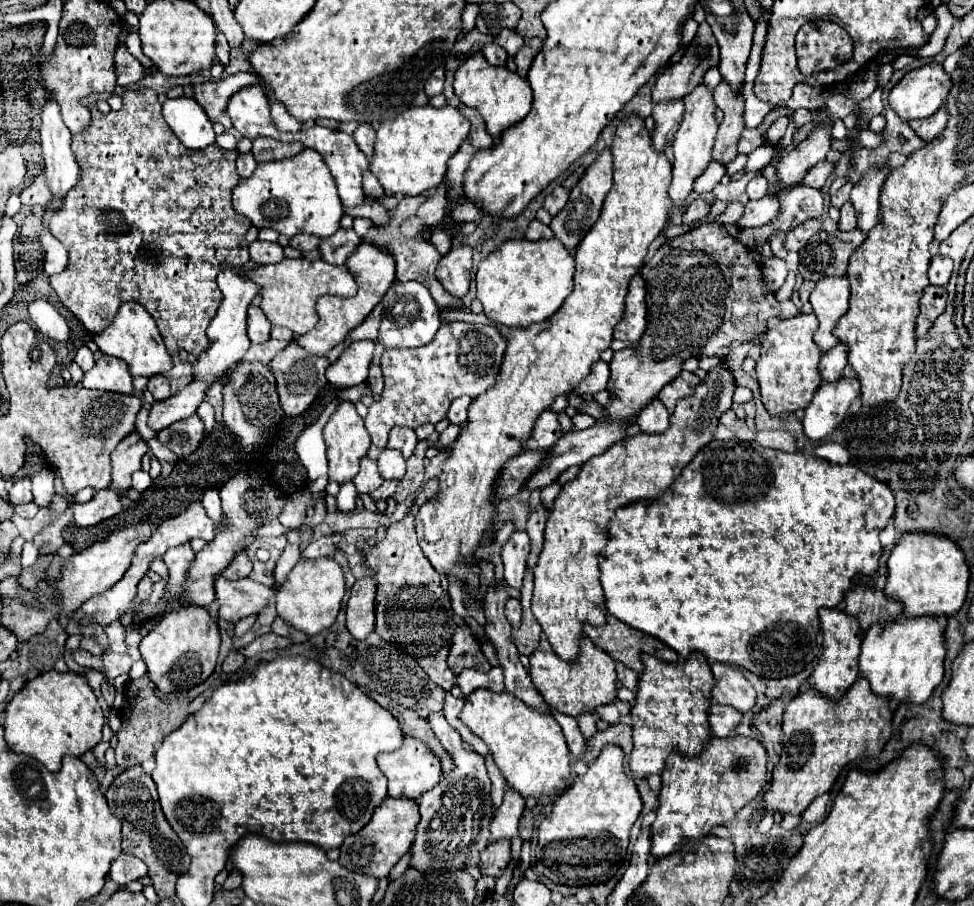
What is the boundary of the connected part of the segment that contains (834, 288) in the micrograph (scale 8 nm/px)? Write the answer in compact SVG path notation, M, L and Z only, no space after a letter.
M845 276L823 278L811 292L809 302L819 320L815 342L823 352L827 352L829 348L839 344L839 338L833 334L833 328L849 308L849 280Z

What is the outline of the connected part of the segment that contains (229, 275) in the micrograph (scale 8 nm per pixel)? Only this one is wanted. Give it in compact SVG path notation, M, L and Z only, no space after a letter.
M249 262L249 264L243 266L241 274L233 272L233 270L221 270L219 272L217 284L219 284L219 288L223 292L223 302L221 302L221 308L219 308L217 316L211 320L209 328L207 328L209 346L207 346L207 350L201 356L197 356L193 360L193 376L191 376L189 384L185 384L179 390L179 394L169 396L163 402L153 402L153 406L149 410L149 426L155 430L155 434L159 434L163 428L167 428L169 424L173 424L177 420L183 420L183 418L195 414L197 406L205 400L205 394L211 388L211 384L215 382L215 378L221 376L227 368L235 366L245 356L245 352L249 350L251 342L247 338L247 324L245 324L245 320L247 320L247 308L249 308L251 300L259 294L259 290L257 290L257 286L253 282L245 280L245 272L249 272L253 268L257 268L257 266L253 262Z

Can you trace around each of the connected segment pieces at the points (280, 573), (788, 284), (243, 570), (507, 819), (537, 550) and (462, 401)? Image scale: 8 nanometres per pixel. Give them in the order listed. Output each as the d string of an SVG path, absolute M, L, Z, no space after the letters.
M301 543L287 544L283 554L281 554L281 558L279 558L279 562L277 562L277 576L275 576L277 584L285 582L287 574L291 572L291 568L297 564L299 558L301 558Z
M789 272L789 276L787 276L785 284L783 284L783 286L781 286L781 290L775 294L775 298L777 298L779 302L789 300L789 298L791 298L791 292L793 292L793 286L795 286L795 272Z
M245 548L233 556L233 562L229 562L229 566L221 572L221 576L227 580L239 580L239 578L247 578L251 570L253 570L253 562L247 556L247 548Z
M505 782L505 798L491 822L491 838L513 838L517 836L517 824L525 810L525 800Z
M537 506L535 512L529 514L529 520L527 520L527 534L531 538L531 552L527 556L527 568L533 570L535 564L537 564L537 558L541 554L541 548L543 548L543 530L545 530L545 522L547 522L547 510L543 506Z
M461 396L461 398L455 398L451 408L449 408L449 414L447 418L451 420L451 424L457 424L457 426L463 426L467 422L467 410L469 410L469 404L471 404L471 398L469 396Z

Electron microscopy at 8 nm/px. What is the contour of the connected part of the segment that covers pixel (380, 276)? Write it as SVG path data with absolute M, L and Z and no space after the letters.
M361 240L357 250L349 256L349 262L345 262L349 272L353 274L359 290L357 296L353 298L337 298L337 296L321 296L317 300L317 314L319 314L319 324L303 336L295 336L293 340L301 344L309 354L327 354L333 346L343 342L347 338L347 332L361 324L369 316L369 312L381 302L381 296L387 292L391 282L395 280L395 266L393 266L393 254L385 254L385 250L377 248L369 240Z

